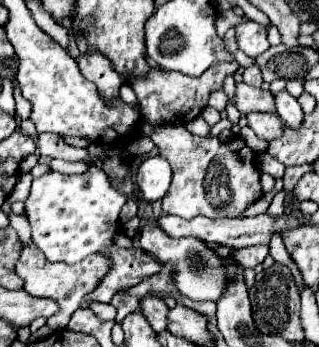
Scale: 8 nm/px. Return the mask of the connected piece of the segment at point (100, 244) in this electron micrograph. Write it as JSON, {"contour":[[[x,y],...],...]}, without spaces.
{"contour":[[[90,163],[88,171],[80,175],[64,175],[60,171],[48,171],[42,177],[34,179],[30,197],[26,199],[26,217],[32,227],[32,239],[36,247],[46,255],[46,259],[52,263],[62,261],[74,265],[82,261],[86,255],[98,253],[114,245],[114,235],[120,231],[118,215],[124,203],[126,203],[124,195],[120,195],[116,189],[110,187],[106,173],[100,167]]]}

